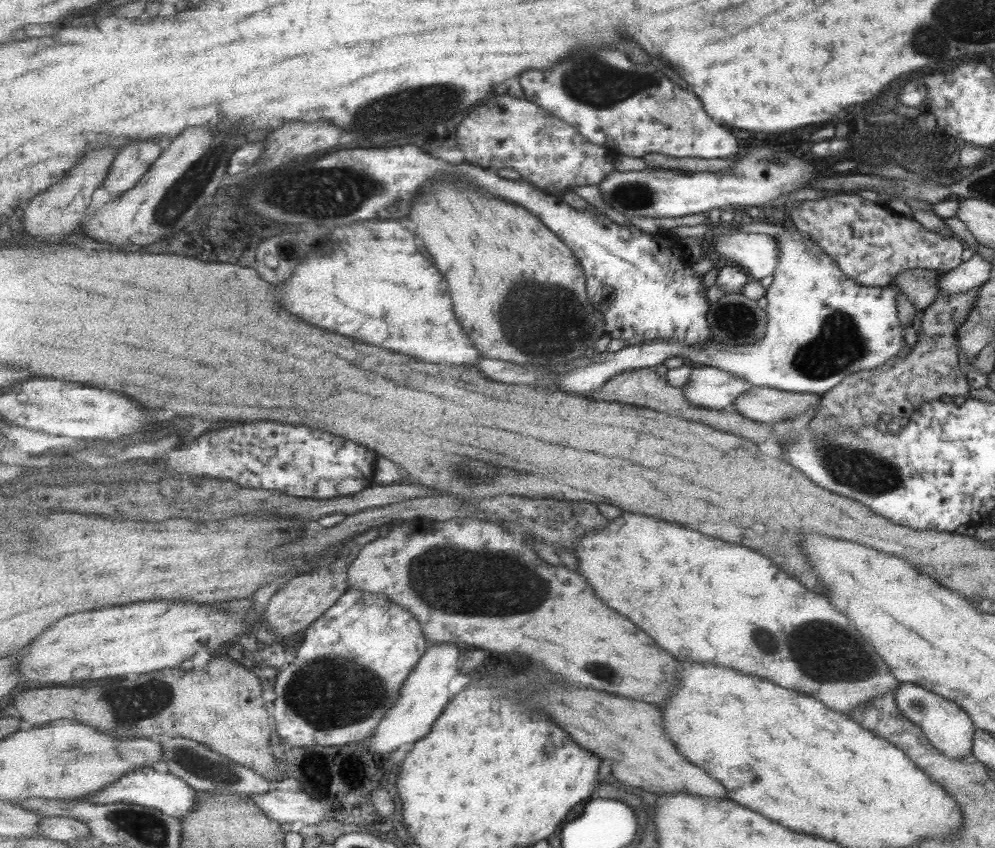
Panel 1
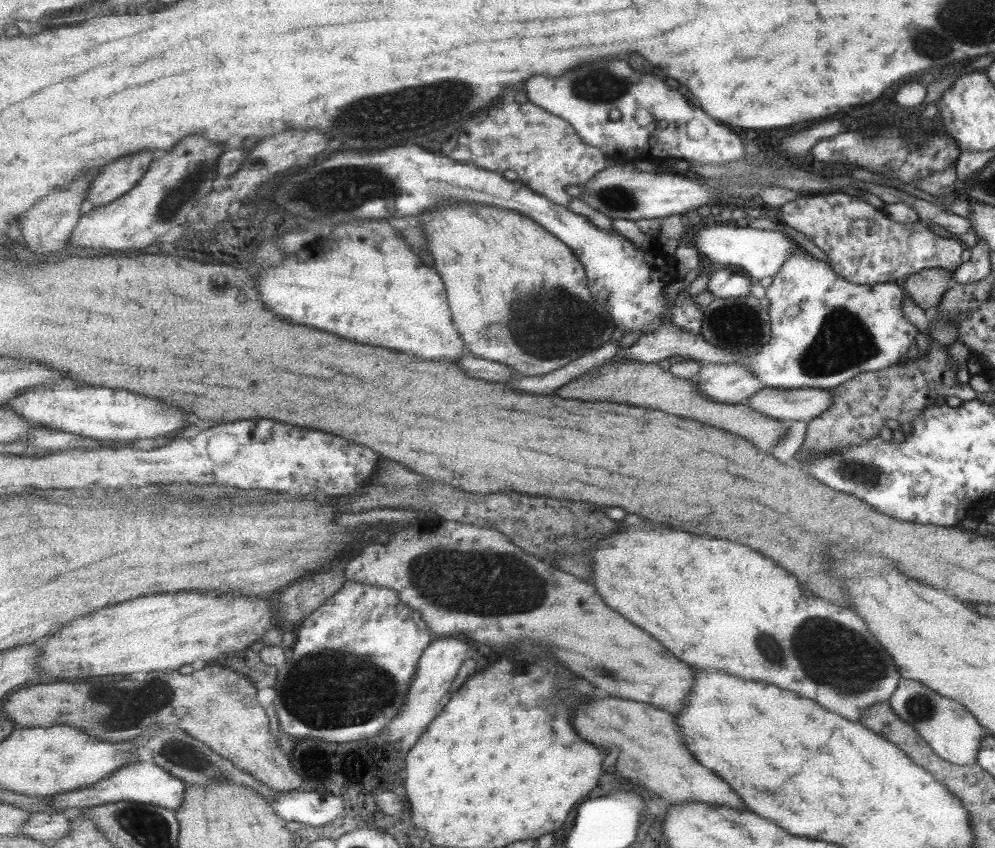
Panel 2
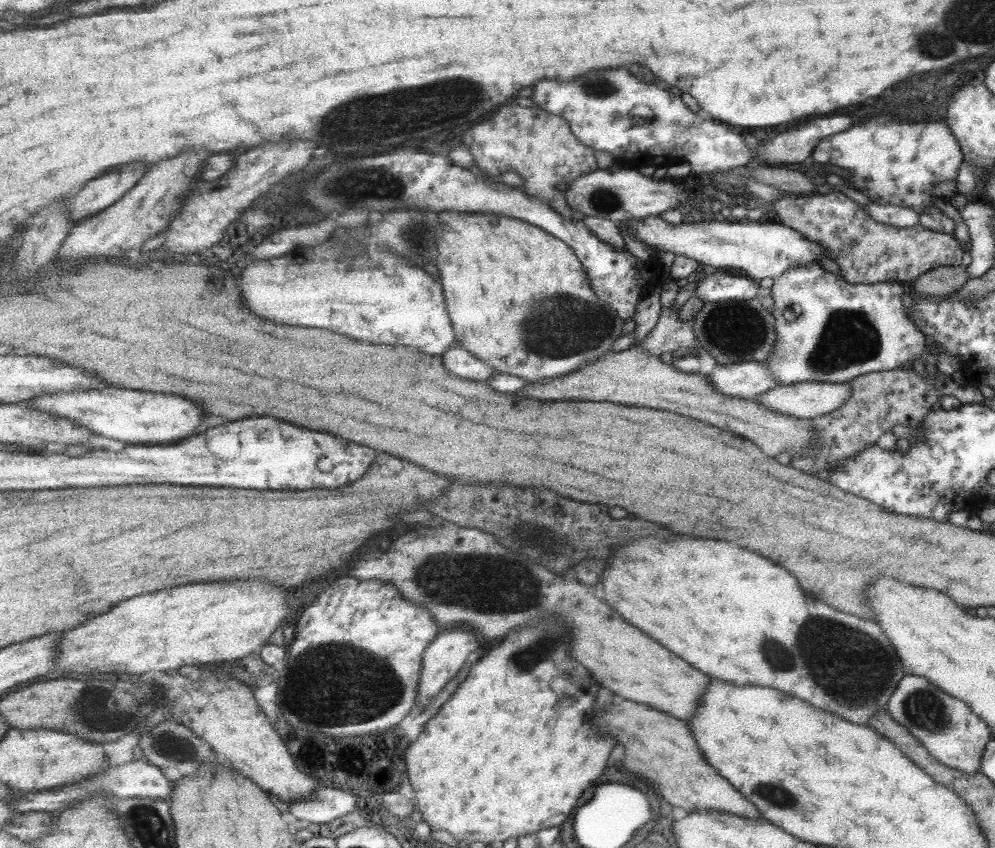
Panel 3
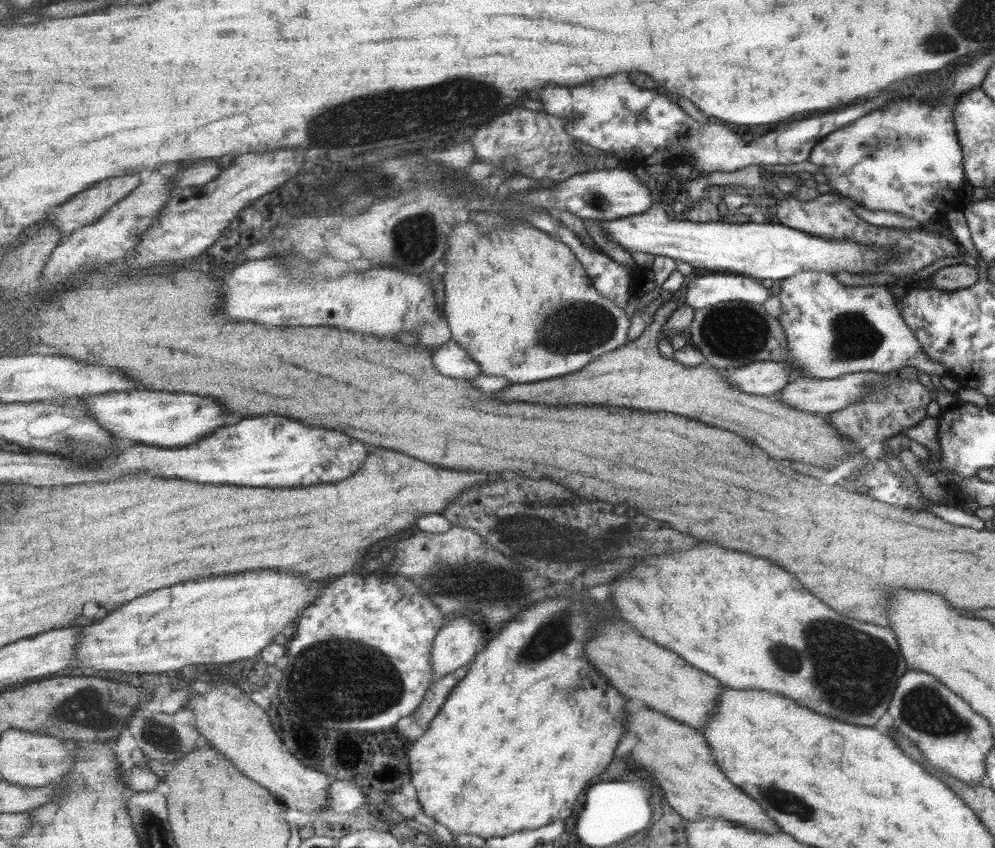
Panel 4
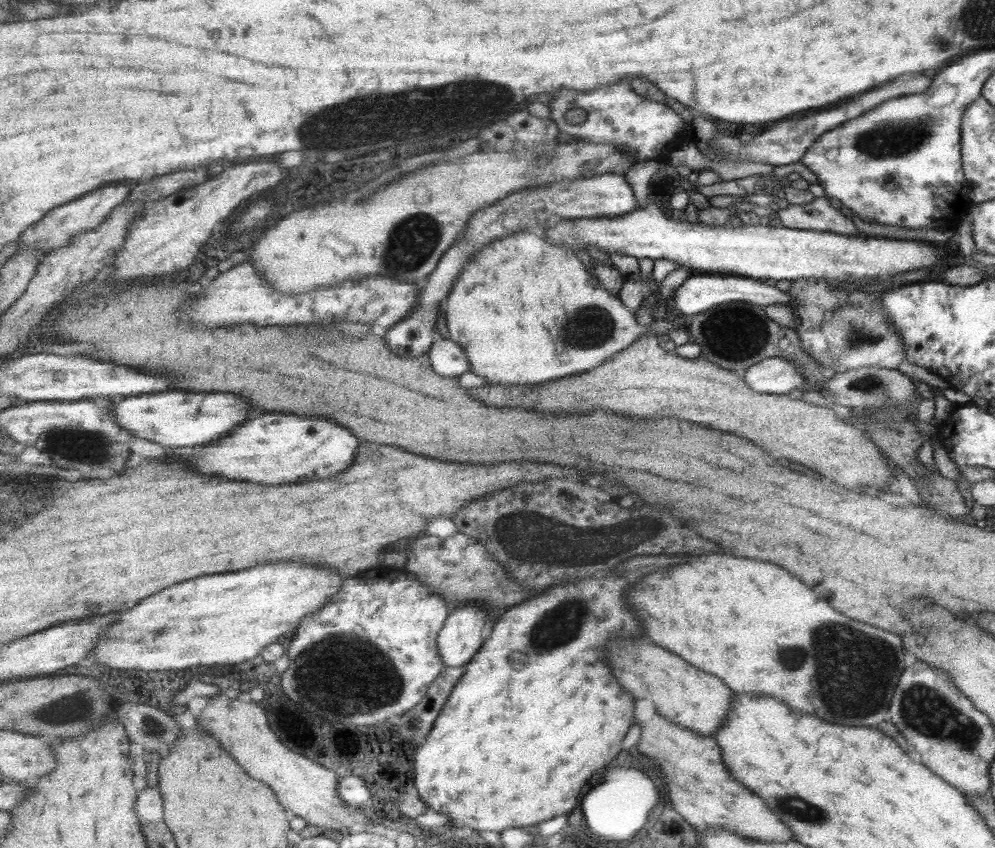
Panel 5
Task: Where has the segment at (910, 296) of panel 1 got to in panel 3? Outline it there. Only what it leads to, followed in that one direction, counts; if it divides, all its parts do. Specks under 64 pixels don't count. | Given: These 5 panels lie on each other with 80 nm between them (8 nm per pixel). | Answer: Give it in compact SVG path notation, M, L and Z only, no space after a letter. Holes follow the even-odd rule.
M942 266L917 276L907 287L912 296L941 298L957 292L969 279L966 267Z

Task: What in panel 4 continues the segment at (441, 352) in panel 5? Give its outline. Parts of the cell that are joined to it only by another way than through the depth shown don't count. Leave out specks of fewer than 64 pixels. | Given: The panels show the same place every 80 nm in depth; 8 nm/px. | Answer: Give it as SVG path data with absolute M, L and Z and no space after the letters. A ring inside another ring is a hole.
M453 339L448 340L443 346L433 349L432 360L443 376L451 378L473 378L481 374L481 367L471 358L468 352Z

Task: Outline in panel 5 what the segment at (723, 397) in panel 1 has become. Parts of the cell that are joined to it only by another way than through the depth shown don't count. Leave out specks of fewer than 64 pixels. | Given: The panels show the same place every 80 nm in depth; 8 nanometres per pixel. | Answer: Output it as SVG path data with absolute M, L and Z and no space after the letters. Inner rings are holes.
M771 357L747 369L751 388L763 394L787 395L800 392L805 384L800 370L790 360Z

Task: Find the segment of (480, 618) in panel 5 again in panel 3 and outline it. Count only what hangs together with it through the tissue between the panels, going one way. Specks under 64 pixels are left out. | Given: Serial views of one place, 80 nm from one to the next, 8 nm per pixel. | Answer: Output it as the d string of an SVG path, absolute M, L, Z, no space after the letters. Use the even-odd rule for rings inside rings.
M455 627L441 631L434 643L427 648L424 654L424 665L422 670L422 679L420 680L420 697L418 710L425 712L426 704L437 695L453 680L458 672L462 670L463 665L470 659L474 659L474 654L479 650L479 637L467 627Z

